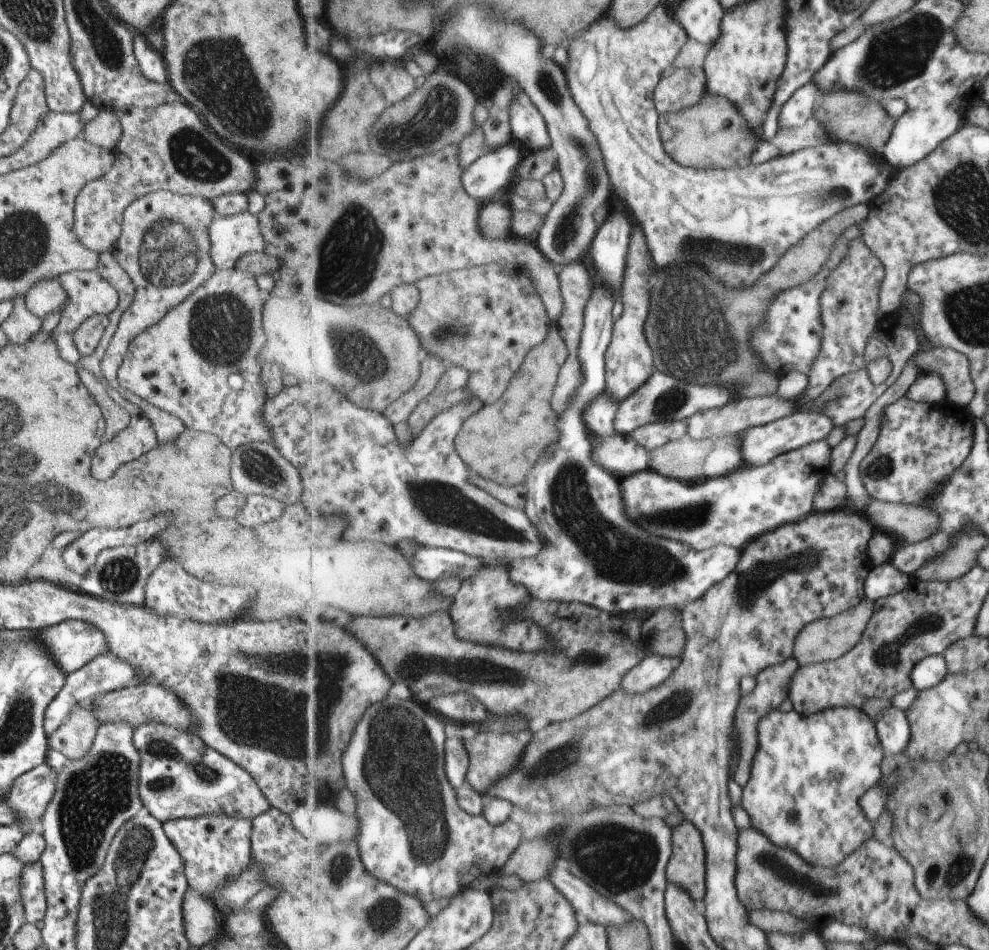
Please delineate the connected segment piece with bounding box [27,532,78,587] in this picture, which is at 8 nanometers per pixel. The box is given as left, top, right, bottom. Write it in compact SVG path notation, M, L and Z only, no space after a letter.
M68 532L57 536L53 542L47 544L39 558L27 568L27 582L36 580L49 581L61 587L71 584L76 585L77 574L71 572L63 562L62 550L71 542L77 539L75 532Z

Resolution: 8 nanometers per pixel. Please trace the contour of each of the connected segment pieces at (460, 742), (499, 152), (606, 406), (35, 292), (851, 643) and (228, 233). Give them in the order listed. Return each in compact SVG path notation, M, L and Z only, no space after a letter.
M453 736L446 740L446 773L450 783L458 789L467 782L471 756L462 737Z
M512 139L510 143L479 157L472 165L463 170L462 181L467 192L482 204L500 197L503 188L511 182L511 176L517 175L516 168L526 153L527 150L519 142Z
M605 388L604 392L593 399L584 410L584 419L588 428L597 435L619 433L614 425L619 403Z
M57 278L38 280L23 296L27 310L42 318L65 304L66 292Z
M865 598L861 604L834 617L809 623L806 627L803 627L803 630L798 634L798 638L795 639L793 658L798 662L800 668L841 658L861 642L875 611L875 602Z
M248 211L222 217L216 215L208 226L207 238L209 239L208 253L214 264L215 271L230 269L235 264L235 260L242 254L264 250L259 221L256 215Z

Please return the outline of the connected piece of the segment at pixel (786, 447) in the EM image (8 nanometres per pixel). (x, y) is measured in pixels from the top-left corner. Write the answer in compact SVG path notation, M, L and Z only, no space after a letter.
M823 412L795 413L777 419L766 425L759 425L741 433L741 454L743 467L762 467L782 454L806 447L823 440L833 432L834 422Z

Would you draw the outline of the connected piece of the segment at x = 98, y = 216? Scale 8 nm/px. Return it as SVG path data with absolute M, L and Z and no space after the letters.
M165 101L155 108L123 107L115 114L121 132L113 148L114 160L109 170L103 176L89 181L74 200L72 231L85 248L97 254L112 248L121 230L124 208L145 193L159 190L211 201L227 193L245 194L252 189L252 160L209 130L201 116L189 105L179 101Z

